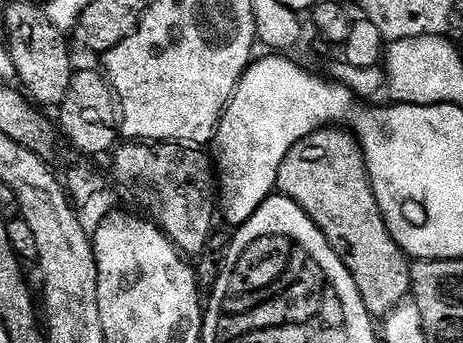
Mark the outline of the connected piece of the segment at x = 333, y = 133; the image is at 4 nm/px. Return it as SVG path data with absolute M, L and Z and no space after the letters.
M325 126L286 150L278 168L276 190L294 199L302 212L314 220L330 248L334 248L342 264L346 264L354 276L354 284L358 284L369 314L387 316L409 297L412 288L410 259L394 236L390 236L390 228L386 228L372 181L368 179L360 143L347 129Z

